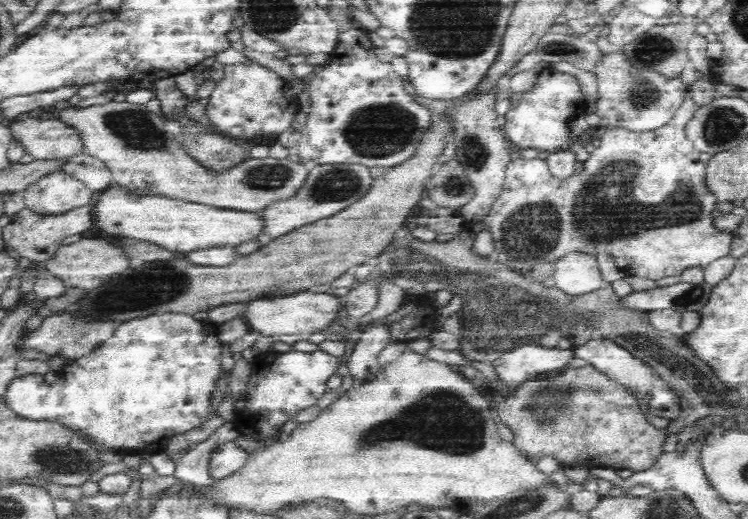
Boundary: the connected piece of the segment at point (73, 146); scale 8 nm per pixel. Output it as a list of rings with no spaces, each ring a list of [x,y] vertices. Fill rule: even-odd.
[[[31,118],[8,123],[12,141],[24,147],[34,161],[60,161],[83,150],[80,135],[56,118]]]

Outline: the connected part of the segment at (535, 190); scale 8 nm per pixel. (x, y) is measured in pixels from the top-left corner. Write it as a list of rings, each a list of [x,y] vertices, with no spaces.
[[[688,63],[684,67],[684,70],[680,73],[680,83],[684,85],[686,89],[686,96],[682,100],[682,105],[678,108],[678,111],[674,114],[674,117],[668,124],[658,128],[658,130],[652,130],[648,132],[636,132],[630,131],[624,128],[612,128],[607,126],[606,131],[600,137],[600,145],[595,150],[588,154],[588,157],[583,160],[581,170],[574,170],[568,178],[556,178],[549,169],[546,159],[540,159],[535,157],[534,160],[528,160],[521,157],[517,157],[510,161],[507,166],[507,173],[505,176],[505,183],[503,193],[501,197],[492,205],[490,214],[485,218],[483,224],[484,229],[488,229],[488,232],[492,233],[494,239],[494,261],[508,267],[512,271],[516,271],[520,276],[529,276],[531,270],[538,265],[554,265],[568,256],[568,254],[584,254],[590,258],[598,257],[599,254],[608,254],[609,258],[613,258],[613,262],[616,266],[625,273],[625,276],[638,276],[640,278],[647,278],[648,280],[662,280],[666,276],[678,276],[682,274],[686,268],[700,267],[706,268],[708,264],[719,260],[721,257],[729,254],[729,248],[731,244],[731,233],[718,232],[714,229],[712,224],[712,211],[715,210],[716,199],[706,189],[704,180],[705,163],[700,161],[696,148],[693,147],[692,142],[688,140],[685,130],[688,126],[688,122],[692,121],[698,112],[699,107],[692,101],[691,93],[688,88],[698,80],[698,75],[694,67]]]

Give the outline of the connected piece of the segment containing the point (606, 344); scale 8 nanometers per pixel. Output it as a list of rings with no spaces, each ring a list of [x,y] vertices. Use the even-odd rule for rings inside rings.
[[[604,337],[591,338],[585,344],[574,346],[571,349],[571,356],[582,358],[598,370],[602,370],[604,374],[619,379],[620,382],[626,382],[637,398],[644,395],[648,396],[650,398],[649,410],[659,418],[667,418],[673,421],[682,414],[679,397],[670,383],[660,378],[649,365],[637,359],[622,345]]]

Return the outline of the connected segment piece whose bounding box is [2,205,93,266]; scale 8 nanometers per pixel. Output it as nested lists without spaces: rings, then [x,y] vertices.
[[[89,205],[81,206],[62,214],[36,214],[33,210],[24,207],[20,212],[11,215],[11,221],[2,230],[2,240],[15,250],[16,255],[28,259],[32,263],[43,266],[55,254],[56,249],[62,246],[62,240],[74,234],[84,234],[92,228],[92,213]]]

